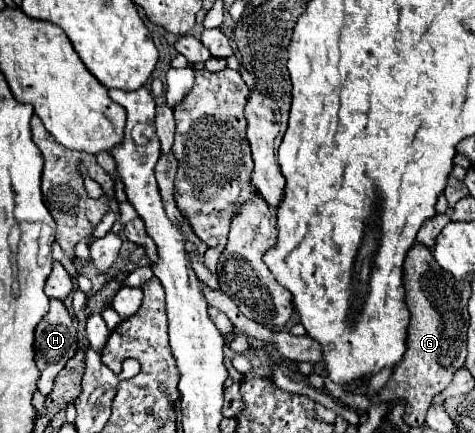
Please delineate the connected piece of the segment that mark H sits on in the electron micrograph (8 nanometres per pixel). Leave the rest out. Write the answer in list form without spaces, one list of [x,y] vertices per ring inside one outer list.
[[[51,299],[49,313],[35,329],[35,363],[41,371],[37,389],[49,395],[57,373],[77,351],[77,329],[69,317],[65,305],[59,299]]]

